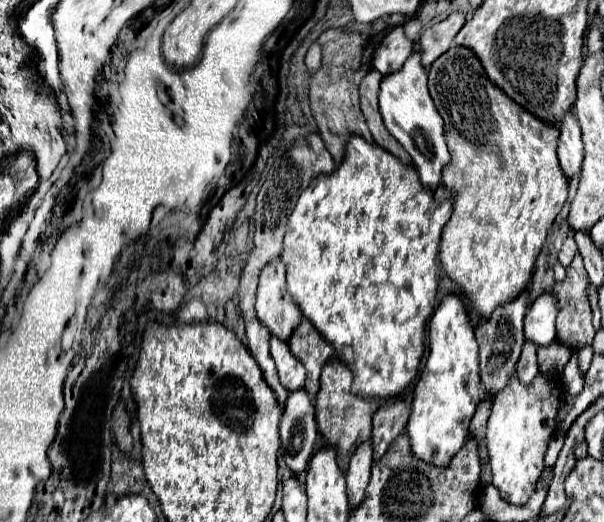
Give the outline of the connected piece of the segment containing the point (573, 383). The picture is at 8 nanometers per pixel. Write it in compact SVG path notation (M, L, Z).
M573 350L573 356L563 370L563 384L569 394L579 394L583 390L583 374L577 368L577 350Z

